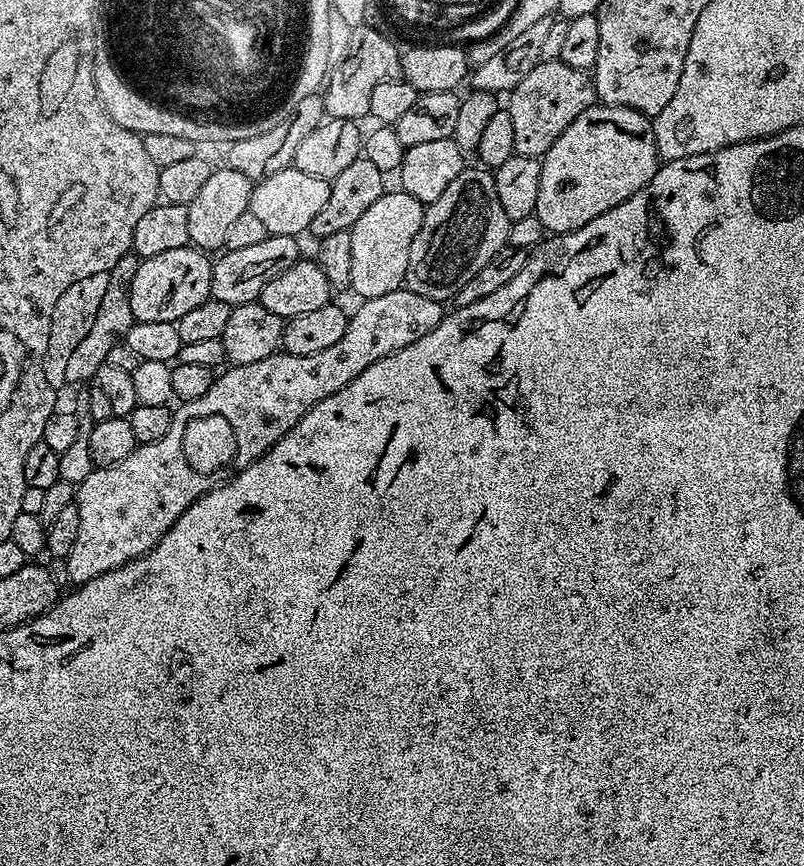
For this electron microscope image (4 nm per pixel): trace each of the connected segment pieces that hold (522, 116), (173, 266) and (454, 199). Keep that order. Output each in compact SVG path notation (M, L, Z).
M541 60L507 97L506 110L510 114L510 123L514 125L514 146L517 156L542 158L558 134L582 114L582 110L597 103L596 81L588 72L574 70L561 60Z
M195 246L143 257L128 287L133 321L175 324L182 314L202 306L212 295L212 265L213 261Z
M483 166L465 167L464 171L446 186L446 190L433 204L427 205L424 210L424 221L414 238L410 242L410 262L406 270L404 284L409 292L422 294L426 298L434 298L441 302L451 301L498 254L498 250L505 248L508 242L509 220L506 218L506 210L502 210L502 202L498 202L498 190L496 189L495 175Z

